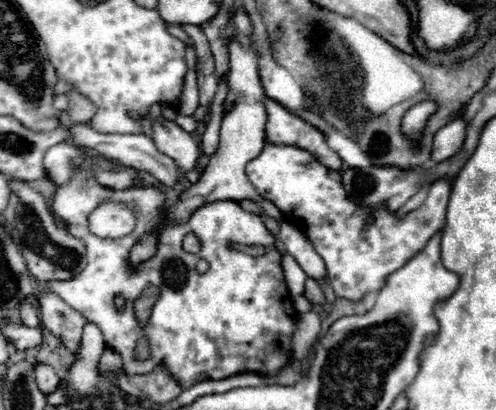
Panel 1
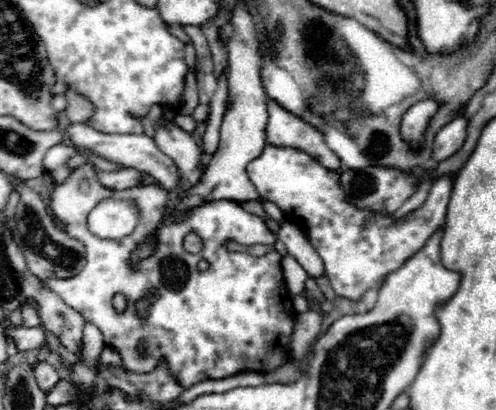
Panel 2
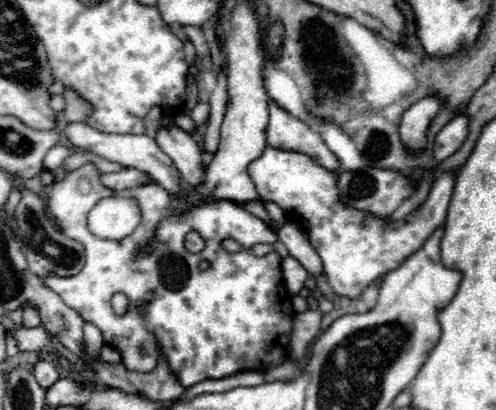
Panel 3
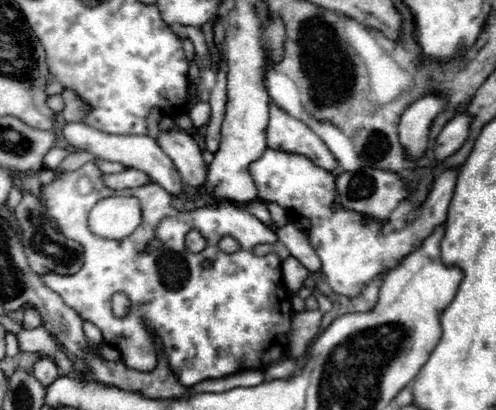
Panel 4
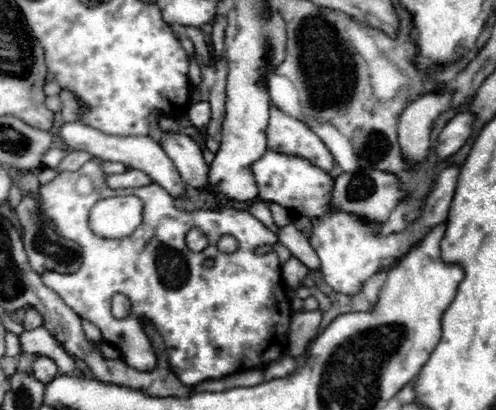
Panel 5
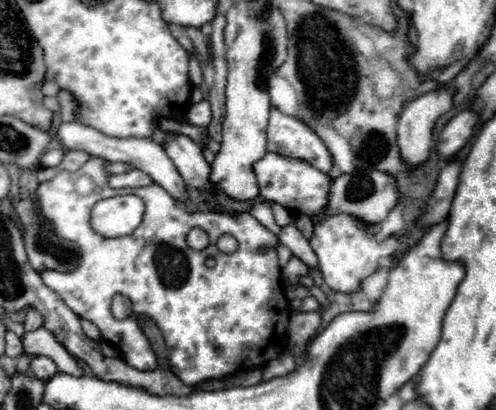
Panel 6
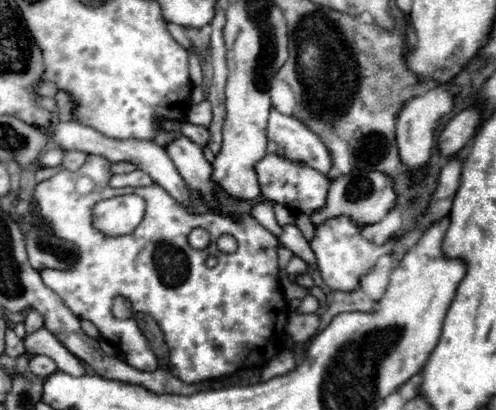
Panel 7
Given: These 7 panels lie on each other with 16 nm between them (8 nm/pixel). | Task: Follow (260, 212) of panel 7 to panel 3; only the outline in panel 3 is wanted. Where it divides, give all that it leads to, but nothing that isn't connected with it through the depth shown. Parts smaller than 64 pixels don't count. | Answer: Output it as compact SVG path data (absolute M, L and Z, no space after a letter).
M250 201L246 202L246 204L242 204L244 208L250 212L251 214L254 214L254 216L258 216L258 218L262 218L262 220L270 220L270 216L268 216L268 212L264 210L264 204L261 201Z

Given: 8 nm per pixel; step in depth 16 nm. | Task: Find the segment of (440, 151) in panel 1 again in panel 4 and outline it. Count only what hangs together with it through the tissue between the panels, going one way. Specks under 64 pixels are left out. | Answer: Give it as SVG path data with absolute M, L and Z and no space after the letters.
M456 114L438 134L436 144L434 144L434 156L438 162L446 160L448 156L452 156L454 152L458 152L462 148L462 144L466 142L468 134L470 134L470 116L468 114Z

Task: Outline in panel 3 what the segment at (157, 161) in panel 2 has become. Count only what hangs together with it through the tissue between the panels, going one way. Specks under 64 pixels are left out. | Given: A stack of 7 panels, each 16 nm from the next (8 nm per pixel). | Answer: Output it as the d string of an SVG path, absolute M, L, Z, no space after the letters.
M78 122L78 124L68 124L66 130L64 130L64 136L70 140L70 144L74 148L88 150L88 152L92 152L96 156L102 156L102 158L110 160L110 162L118 162L122 166L130 166L130 168L136 168L140 172L146 172L150 178L154 178L168 192L178 192L178 188L180 188L180 174L178 174L178 180L176 180L176 166L172 164L172 160L168 156L164 156L164 152L160 152L160 148L156 148L154 138L150 138L146 134L140 134L140 136L104 134L104 132L94 130L88 124Z

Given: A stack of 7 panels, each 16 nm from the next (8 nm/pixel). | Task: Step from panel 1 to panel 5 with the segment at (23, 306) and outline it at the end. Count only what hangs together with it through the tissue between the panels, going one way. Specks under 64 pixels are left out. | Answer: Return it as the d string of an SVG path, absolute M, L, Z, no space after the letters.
M28 308L26 310L26 316L24 316L24 328L26 330L32 330L32 328L38 328L38 326L42 326L42 316L34 310L34 308Z

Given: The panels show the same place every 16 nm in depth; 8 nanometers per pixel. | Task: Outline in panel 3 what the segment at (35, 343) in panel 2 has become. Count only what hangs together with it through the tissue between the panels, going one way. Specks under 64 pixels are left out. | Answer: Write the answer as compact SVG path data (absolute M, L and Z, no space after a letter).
M22 326L18 330L6 330L6 332L16 338L18 350L48 350L48 352L54 352L44 326L36 326L36 328L24 328Z

